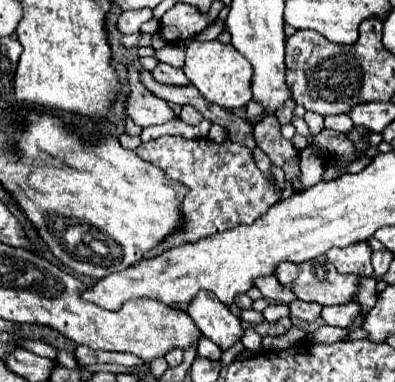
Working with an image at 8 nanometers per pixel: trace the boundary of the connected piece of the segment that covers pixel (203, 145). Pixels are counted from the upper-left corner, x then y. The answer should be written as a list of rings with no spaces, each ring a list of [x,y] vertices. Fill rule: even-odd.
[[[163,135],[149,143],[141,143],[137,147],[137,155],[163,169],[173,181],[189,187],[189,193],[183,201],[183,217],[187,217],[183,233],[175,233],[175,237],[163,241],[163,245],[159,245],[155,253],[147,253],[147,257],[155,257],[175,245],[197,241],[199,237],[213,235],[217,229],[233,229],[241,223],[241,219],[257,219],[279,201],[275,181],[267,179],[257,169],[251,151],[229,139],[225,139],[223,143],[215,143],[211,139],[185,139]]]

